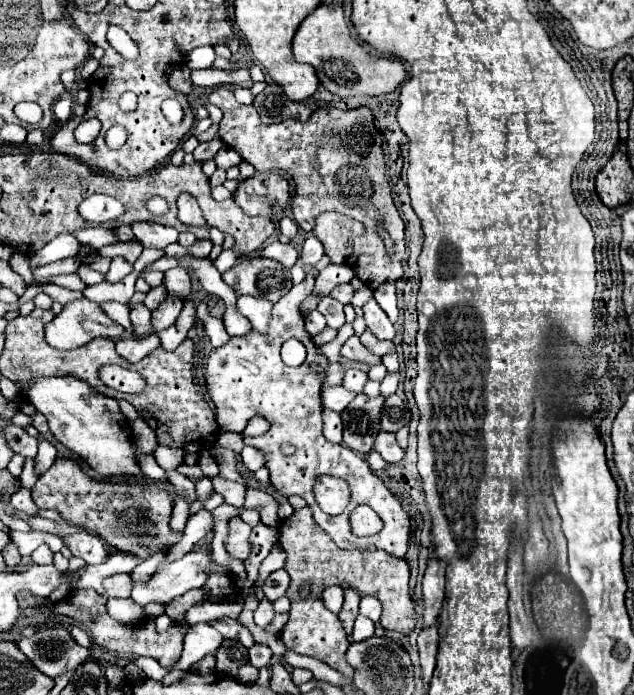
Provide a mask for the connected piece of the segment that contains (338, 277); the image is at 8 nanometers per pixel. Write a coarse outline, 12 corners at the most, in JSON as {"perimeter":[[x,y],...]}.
{"perimeter":[[329,265],[315,279],[315,297],[355,277],[347,265]]}

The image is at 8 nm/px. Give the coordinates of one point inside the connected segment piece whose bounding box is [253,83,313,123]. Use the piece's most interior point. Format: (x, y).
(272, 104)

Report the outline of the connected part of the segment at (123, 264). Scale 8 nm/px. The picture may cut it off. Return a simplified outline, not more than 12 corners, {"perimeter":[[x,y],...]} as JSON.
{"perimeter":[[125,257],[111,261],[107,281],[119,283],[133,267]]}

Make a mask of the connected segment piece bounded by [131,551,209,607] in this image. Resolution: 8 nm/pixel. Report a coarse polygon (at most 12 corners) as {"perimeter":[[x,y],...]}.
{"perimeter":[[205,551],[161,563],[149,581],[133,581],[131,599],[167,605],[203,587]]}

